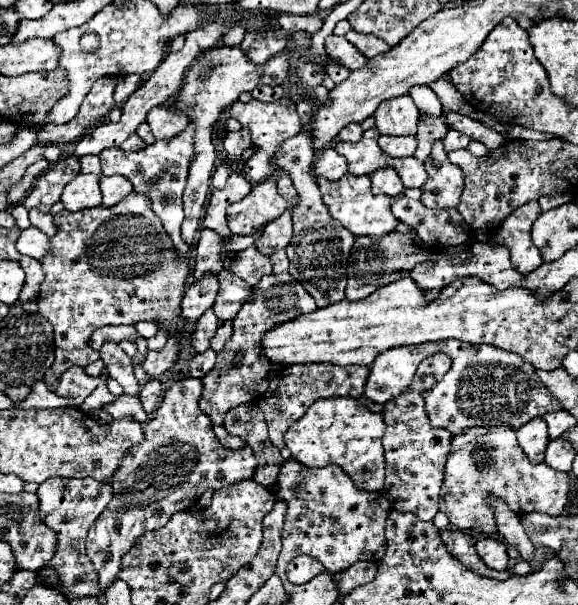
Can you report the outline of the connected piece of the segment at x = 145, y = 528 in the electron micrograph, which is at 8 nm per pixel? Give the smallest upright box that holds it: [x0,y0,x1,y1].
[86,377,256,589]

